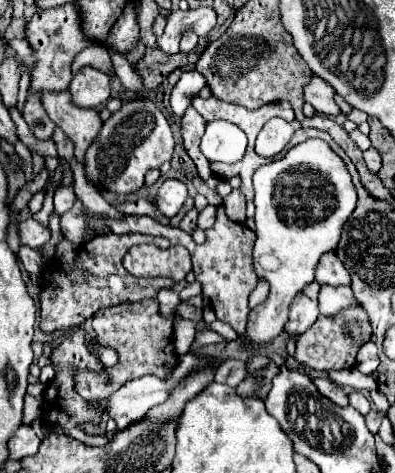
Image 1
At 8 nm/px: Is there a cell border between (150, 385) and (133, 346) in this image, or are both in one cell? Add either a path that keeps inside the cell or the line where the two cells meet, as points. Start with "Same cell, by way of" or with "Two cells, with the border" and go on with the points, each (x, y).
Two cells, with the border (121, 386), (128, 382), (128, 380), (134, 380), (134, 378), (140, 378), (140, 376), (145, 375), (154, 375), (158, 378), (166, 379), (173, 369)

